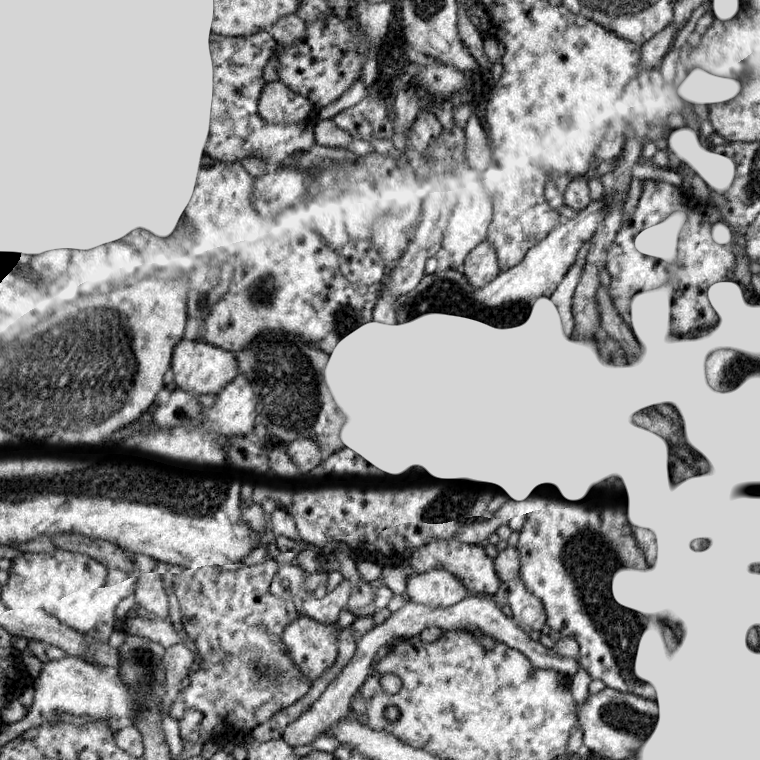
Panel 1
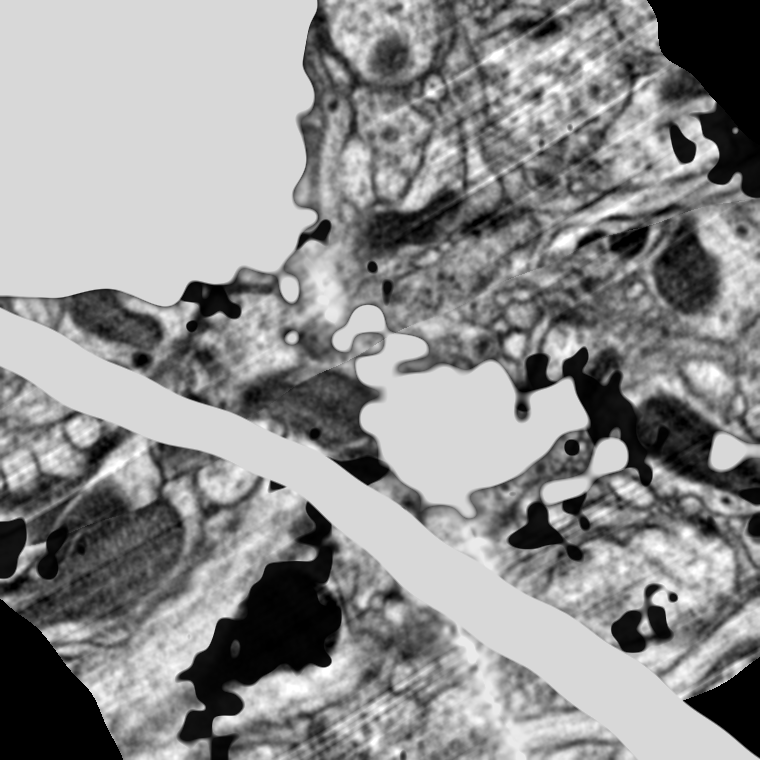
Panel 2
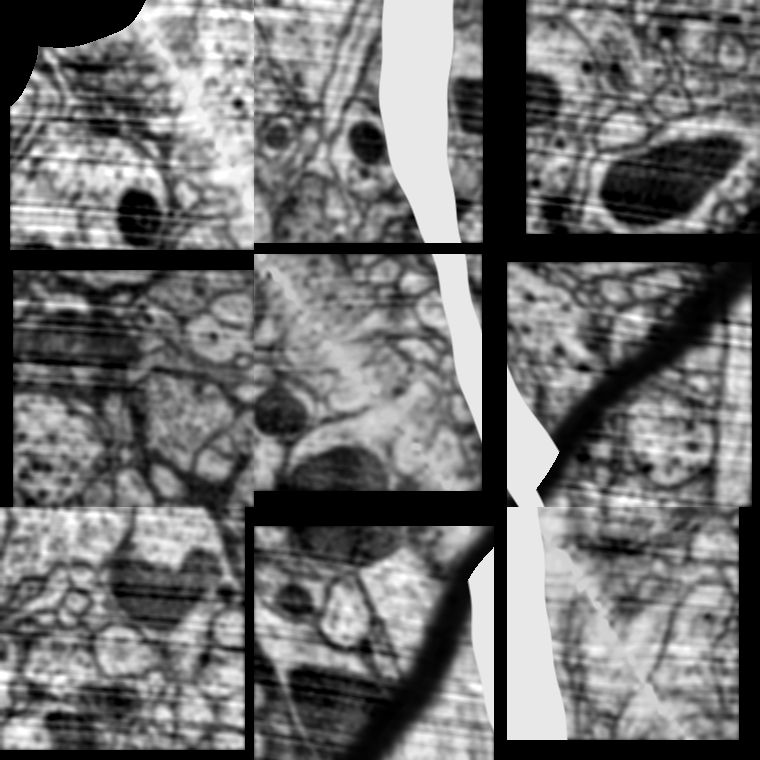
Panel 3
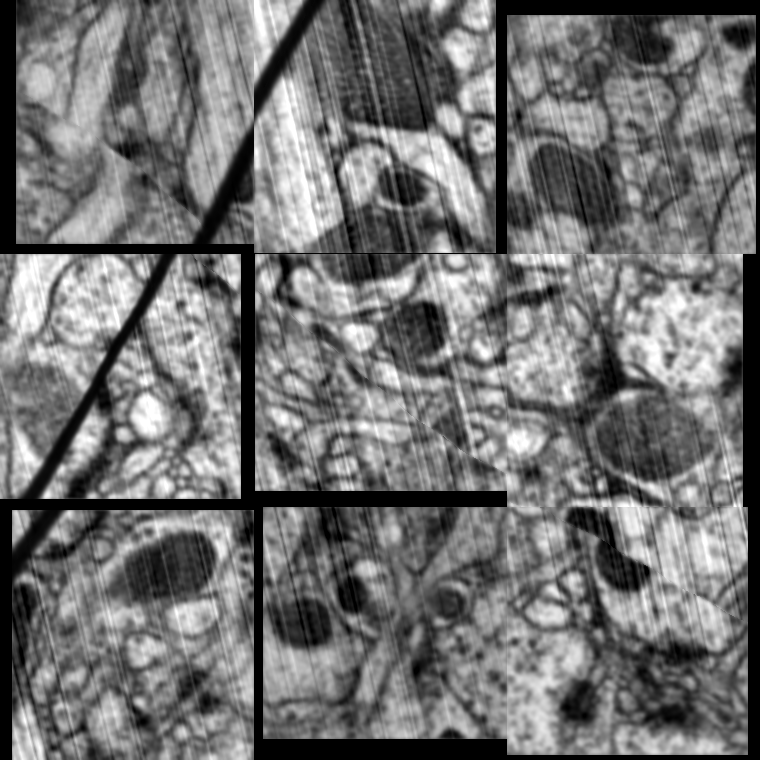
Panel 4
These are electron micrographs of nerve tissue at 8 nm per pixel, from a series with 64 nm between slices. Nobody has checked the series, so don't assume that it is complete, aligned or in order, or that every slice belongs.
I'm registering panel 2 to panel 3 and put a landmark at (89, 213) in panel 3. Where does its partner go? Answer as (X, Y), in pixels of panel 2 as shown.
(367, 8)

